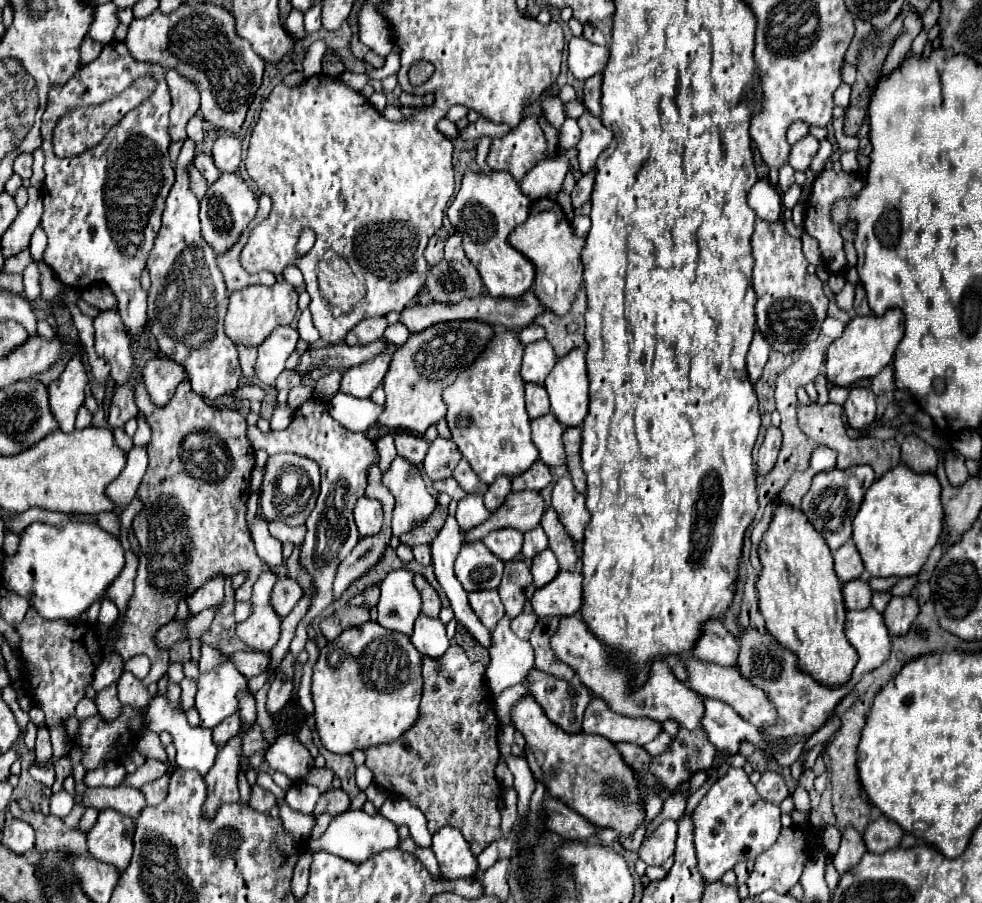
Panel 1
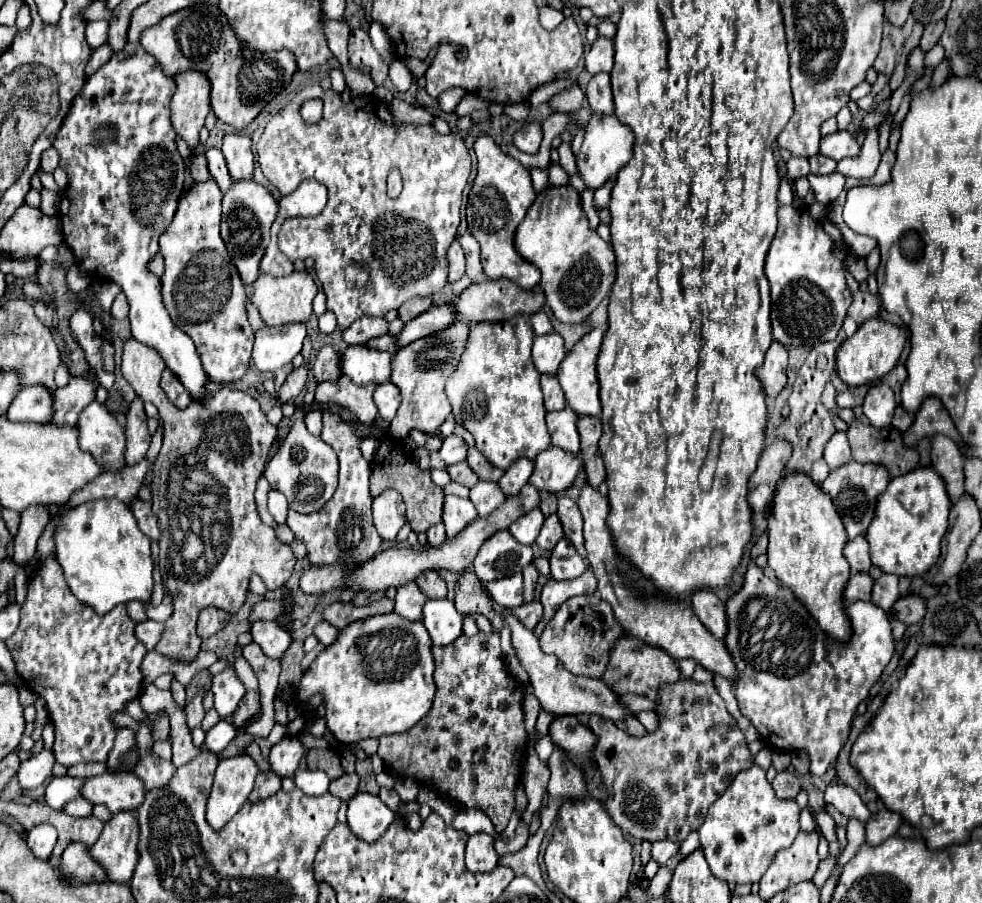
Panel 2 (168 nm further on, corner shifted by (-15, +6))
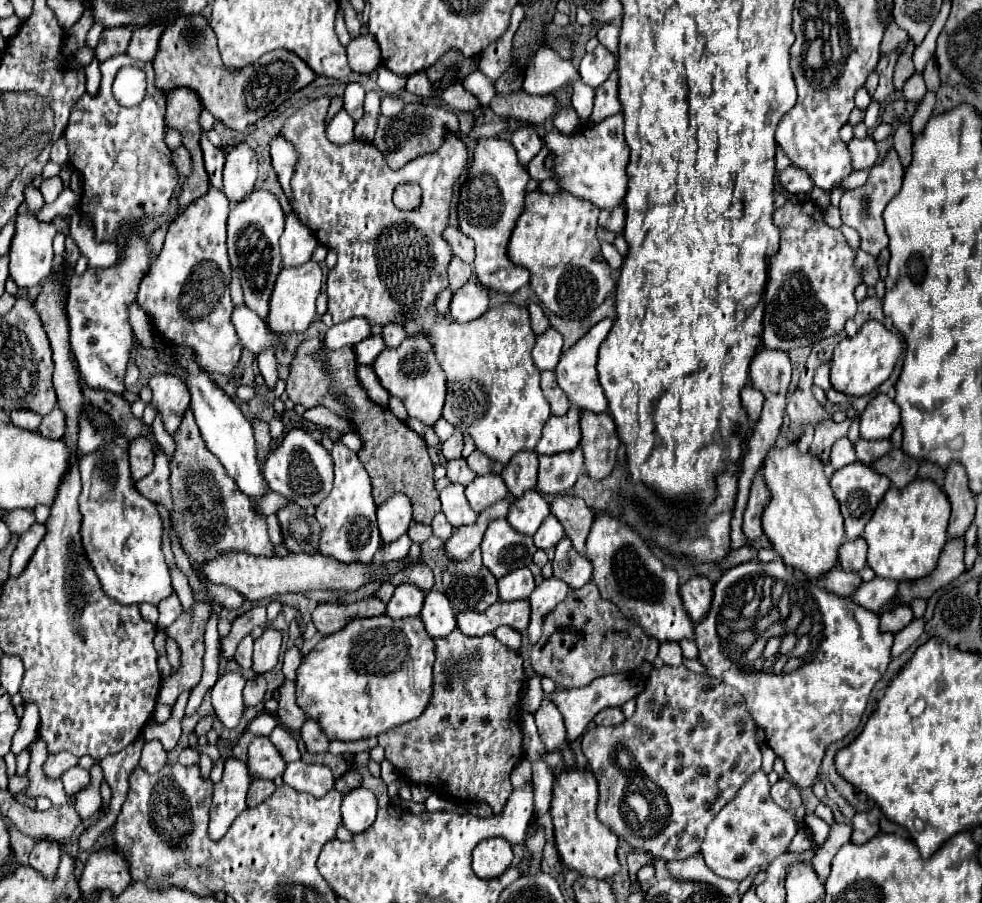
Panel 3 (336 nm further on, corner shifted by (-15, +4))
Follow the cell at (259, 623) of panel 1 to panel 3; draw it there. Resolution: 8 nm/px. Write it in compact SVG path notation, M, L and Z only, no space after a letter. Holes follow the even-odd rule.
M265 628L263 636L255 640L255 654L253 654L253 672L263 674L275 668L281 648L281 632L275 628Z

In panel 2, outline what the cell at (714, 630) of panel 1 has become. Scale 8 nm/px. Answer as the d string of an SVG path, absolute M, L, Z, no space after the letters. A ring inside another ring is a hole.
M699 590L699 594L691 596L693 612L699 616L703 626L719 640L727 634L727 620L725 620L725 604L717 598L713 590Z

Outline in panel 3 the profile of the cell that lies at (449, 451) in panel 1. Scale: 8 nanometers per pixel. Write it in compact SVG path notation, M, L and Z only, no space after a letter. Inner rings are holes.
M455 432L449 440L445 440L441 452L443 452L445 460L461 458L461 452L463 452L463 436L461 436L461 432Z

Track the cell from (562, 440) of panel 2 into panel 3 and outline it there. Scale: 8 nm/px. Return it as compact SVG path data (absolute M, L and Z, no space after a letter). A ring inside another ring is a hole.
M571 406L563 416L551 416L543 426L543 438L537 444L539 454L571 452L579 446L579 408Z

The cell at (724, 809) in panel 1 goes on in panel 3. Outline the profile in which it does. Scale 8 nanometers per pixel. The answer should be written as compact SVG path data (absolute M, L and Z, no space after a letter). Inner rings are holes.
M763 770L755 772L743 788L739 788L737 796L727 802L715 820L707 826L705 840L701 844L701 854L705 864L721 878L741 882L749 874L757 870L765 870L765 866L787 852L793 836L797 834L799 826L795 820L795 812L783 810L777 806L769 794L771 784Z

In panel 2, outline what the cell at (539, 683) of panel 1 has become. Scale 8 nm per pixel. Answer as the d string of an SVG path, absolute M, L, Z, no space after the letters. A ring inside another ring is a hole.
M681 678L675 684L665 684L659 692L659 698L655 700L655 712L659 718L657 730L647 732L641 738L629 736L605 718L591 716L589 728L597 736L593 758L607 792L605 808L611 820L625 834L631 834L641 842L671 838L673 842L681 844L689 836L689 832L699 830L699 826L707 818L709 806L715 802L715 798L719 798L719 794L723 794L723 790L727 790L731 778L735 778L735 774L739 774L741 770L753 766L753 754L747 748L737 720L729 714L723 698L713 684L701 684L693 678Z

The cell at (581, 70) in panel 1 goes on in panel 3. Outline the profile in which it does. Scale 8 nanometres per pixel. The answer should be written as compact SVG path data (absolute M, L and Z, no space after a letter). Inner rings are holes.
M599 44L595 52L587 52L581 60L581 66L579 66L581 82L591 88L597 88L615 70L615 64L617 64L617 58L603 44Z

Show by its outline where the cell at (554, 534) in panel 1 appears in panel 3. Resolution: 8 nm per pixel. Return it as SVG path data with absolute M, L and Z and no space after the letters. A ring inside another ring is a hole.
M563 494L551 502L551 514L555 514L555 518L563 524L565 536L573 542L573 548L583 554L585 540L593 524L591 508L579 496Z

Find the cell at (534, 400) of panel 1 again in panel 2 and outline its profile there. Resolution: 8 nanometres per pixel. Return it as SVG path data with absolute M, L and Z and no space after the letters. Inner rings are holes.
M543 374L541 376L541 390L545 394L545 408L547 410L563 410L567 406L565 394L563 394L563 390L561 390L555 376Z

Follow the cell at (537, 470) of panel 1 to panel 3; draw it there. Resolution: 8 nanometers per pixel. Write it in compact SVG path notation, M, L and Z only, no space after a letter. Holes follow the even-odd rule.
M581 448L551 456L539 456L539 478L535 488L543 496L563 494L573 488L581 472L583 472Z

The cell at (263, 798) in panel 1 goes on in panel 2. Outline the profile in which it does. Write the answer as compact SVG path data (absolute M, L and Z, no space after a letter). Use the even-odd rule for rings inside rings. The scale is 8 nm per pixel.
M261 772L255 780L255 788L249 794L249 800L263 800L281 790L281 778L271 772Z

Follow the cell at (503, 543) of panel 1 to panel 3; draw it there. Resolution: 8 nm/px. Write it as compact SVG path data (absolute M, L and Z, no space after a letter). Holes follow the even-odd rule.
M527 490L521 498L515 498L515 504L507 516L507 522L517 532L533 536L549 514L551 512L549 512L547 500L539 492Z

